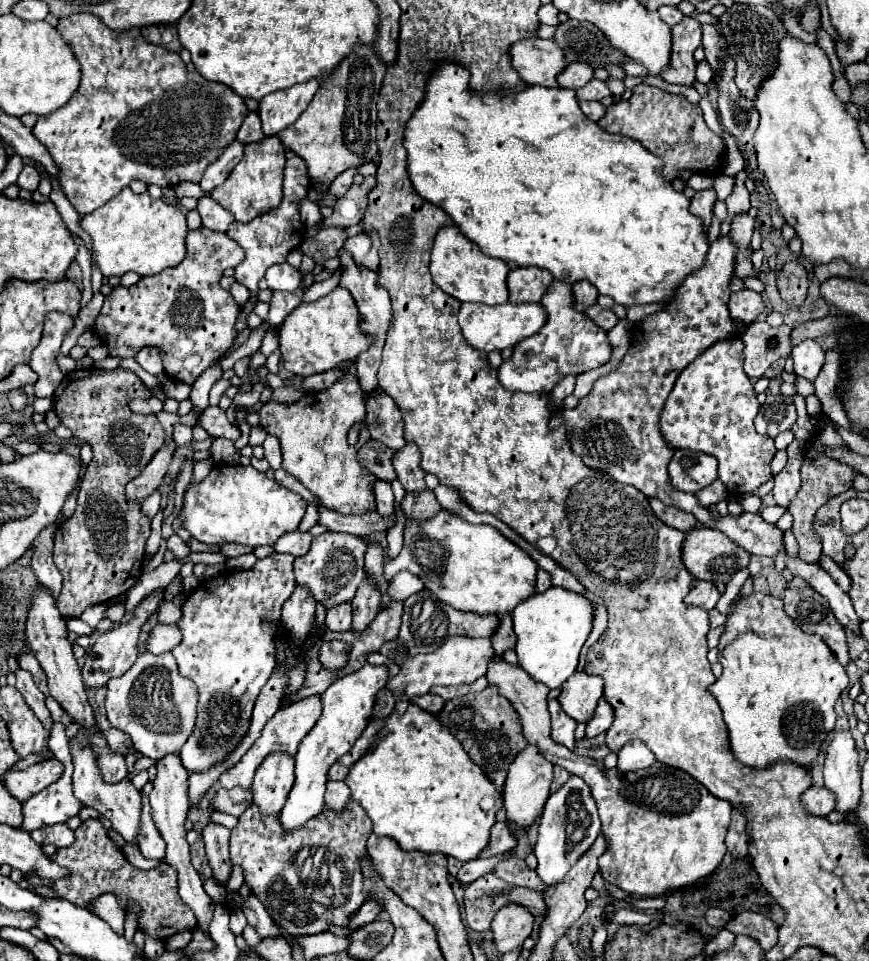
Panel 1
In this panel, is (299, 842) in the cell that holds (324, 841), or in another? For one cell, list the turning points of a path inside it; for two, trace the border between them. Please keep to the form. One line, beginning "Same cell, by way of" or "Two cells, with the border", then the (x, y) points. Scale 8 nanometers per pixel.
Same cell, by way of (302, 833)

